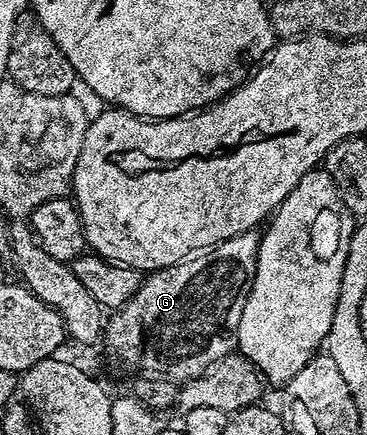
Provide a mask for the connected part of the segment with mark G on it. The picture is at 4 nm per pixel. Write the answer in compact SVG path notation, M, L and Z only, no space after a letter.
M248 230L210 250L167 266L165 270L151 271L141 281L136 295L125 306L119 307L113 318L111 315L107 319L102 335L103 345L108 345L109 352L128 370L141 370L147 376L167 376L176 384L204 377L204 373L216 362L237 349L238 320L242 320L246 296L250 296L254 288L260 241L261 235L256 230Z

